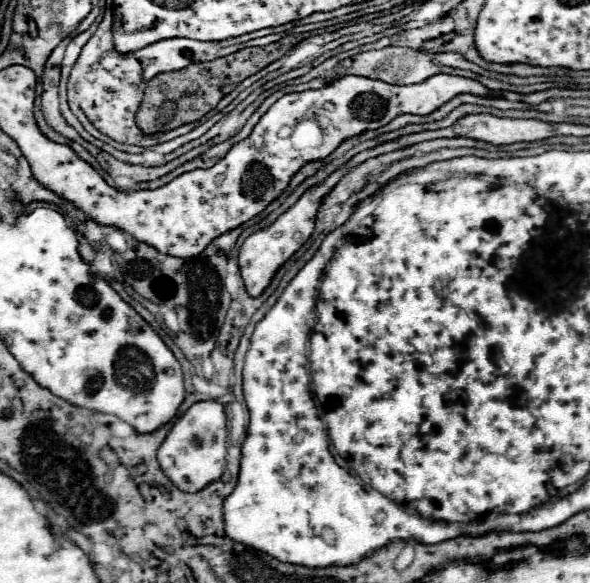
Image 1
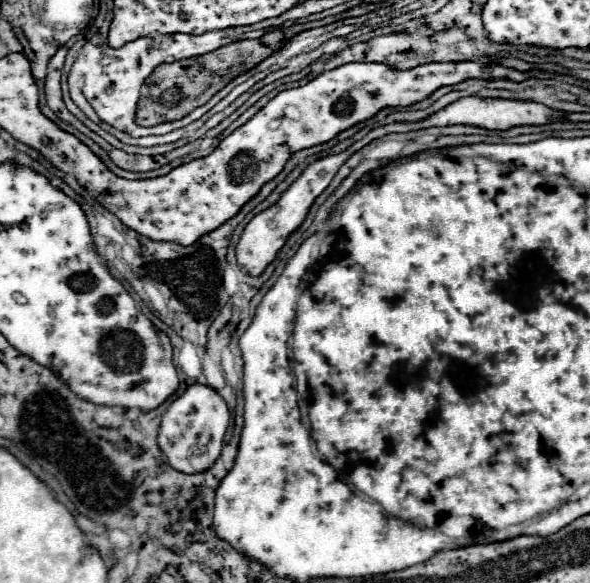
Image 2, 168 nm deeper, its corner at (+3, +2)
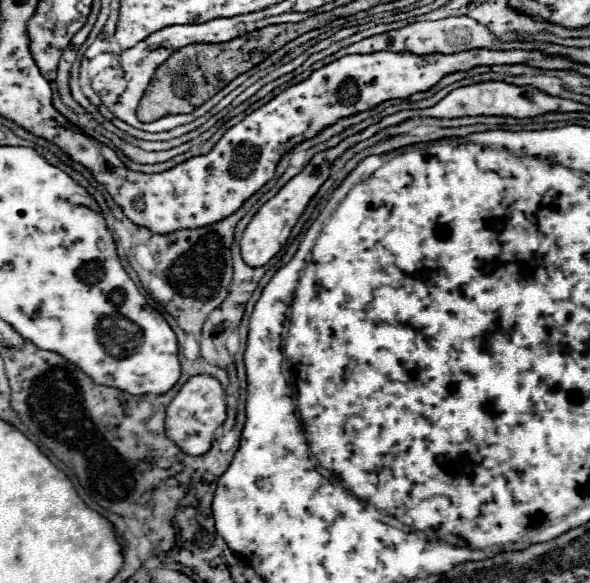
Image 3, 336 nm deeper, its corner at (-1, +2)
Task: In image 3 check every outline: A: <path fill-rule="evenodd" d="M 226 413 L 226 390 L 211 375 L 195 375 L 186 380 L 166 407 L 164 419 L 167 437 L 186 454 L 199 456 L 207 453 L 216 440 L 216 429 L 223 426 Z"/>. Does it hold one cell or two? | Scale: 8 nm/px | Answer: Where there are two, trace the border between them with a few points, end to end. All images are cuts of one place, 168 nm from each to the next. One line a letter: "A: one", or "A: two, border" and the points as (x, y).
A: one

